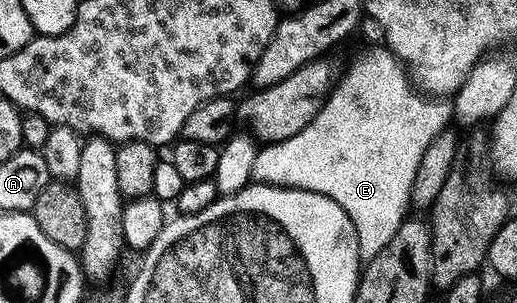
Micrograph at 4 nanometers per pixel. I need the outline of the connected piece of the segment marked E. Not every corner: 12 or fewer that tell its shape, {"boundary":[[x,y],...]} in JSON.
{"boundary":[[367,48],[252,178],[331,197],[374,259],[452,102]]}

